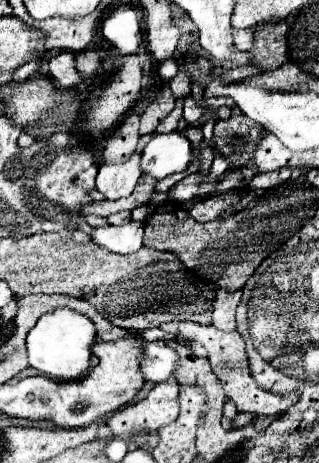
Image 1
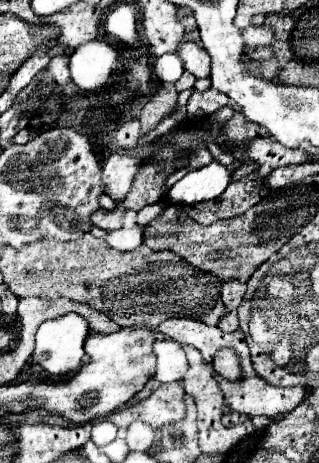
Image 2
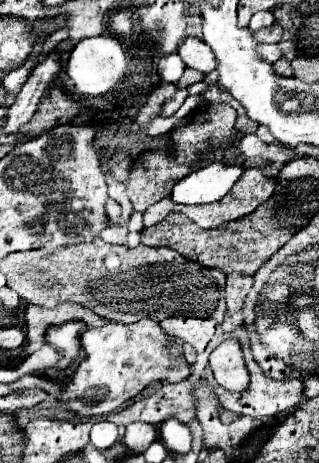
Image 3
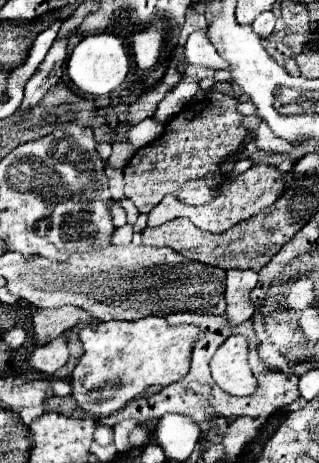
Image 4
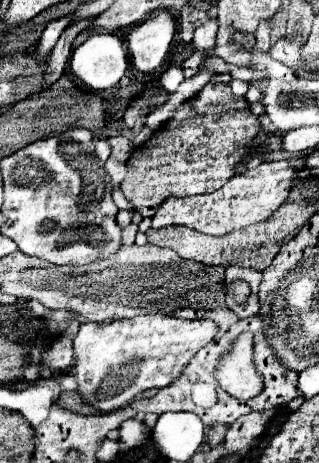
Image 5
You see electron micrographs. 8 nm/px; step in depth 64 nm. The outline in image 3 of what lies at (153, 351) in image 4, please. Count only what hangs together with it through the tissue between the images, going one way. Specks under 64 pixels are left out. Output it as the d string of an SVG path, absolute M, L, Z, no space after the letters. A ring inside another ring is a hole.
M140 320L134 324L120 324L120 322L112 322L108 326L102 328L90 328L82 334L82 348L86 352L86 358L80 362L76 374L72 376L72 380L62 388L60 394L56 394L54 398L64 402L66 408L80 416L80 418L94 418L94 416L104 416L110 414L114 410L118 410L124 402L128 402L130 398L134 398L136 394L140 394L148 384L152 382L164 382L166 378L166 368L174 364L176 356L168 354L164 348L170 344L166 340L166 334L162 332L162 328L158 326L158 322L154 320Z

